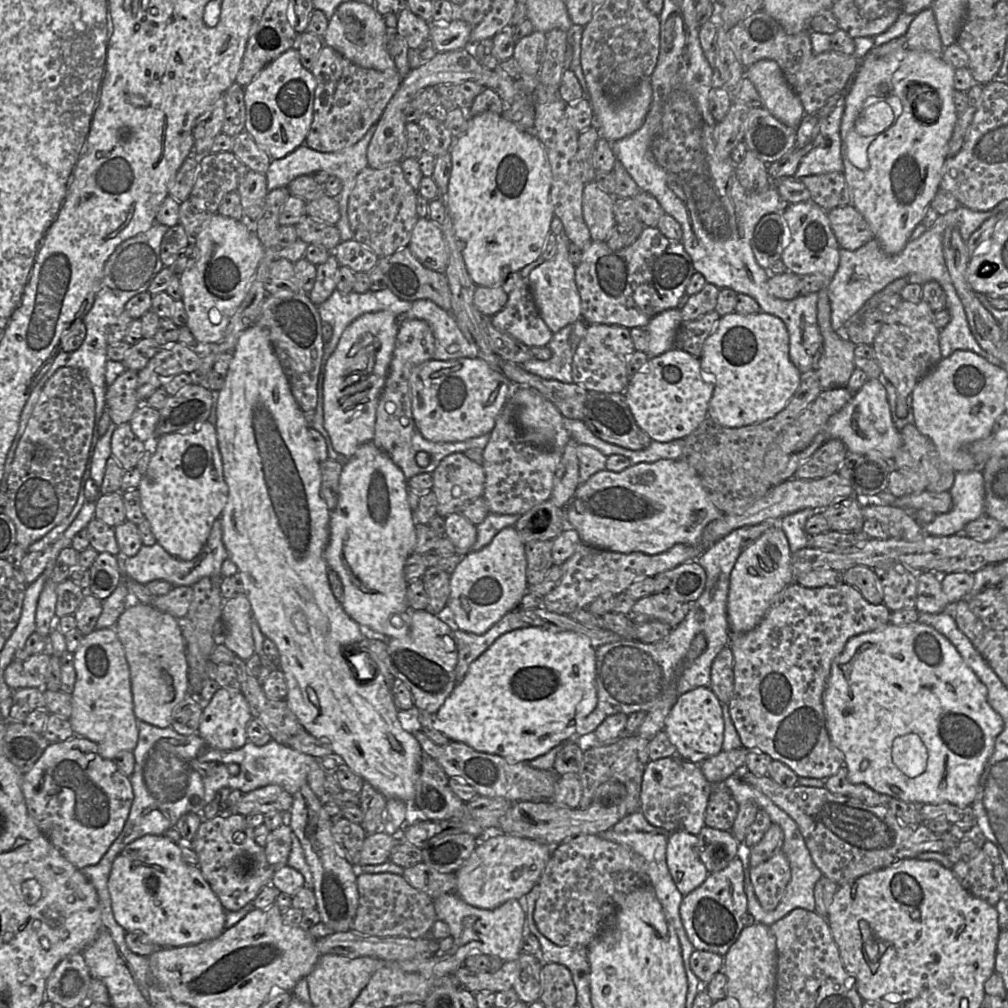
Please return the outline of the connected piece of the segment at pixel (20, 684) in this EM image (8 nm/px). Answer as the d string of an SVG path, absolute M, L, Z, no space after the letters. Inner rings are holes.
M50 650L30 655L20 661L13 659L4 671L4 680L12 690L20 688L44 688L48 678Z

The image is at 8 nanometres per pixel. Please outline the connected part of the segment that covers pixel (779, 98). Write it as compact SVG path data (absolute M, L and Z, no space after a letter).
M762 59L744 70L760 95L763 106L784 125L797 129L805 115L803 105L774 60Z

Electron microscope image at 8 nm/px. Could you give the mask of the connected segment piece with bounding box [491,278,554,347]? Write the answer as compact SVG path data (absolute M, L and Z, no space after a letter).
M528 278L522 286L516 287L509 294L505 307L491 317L491 322L497 330L518 339L528 347L547 346L554 335L536 307L528 285Z

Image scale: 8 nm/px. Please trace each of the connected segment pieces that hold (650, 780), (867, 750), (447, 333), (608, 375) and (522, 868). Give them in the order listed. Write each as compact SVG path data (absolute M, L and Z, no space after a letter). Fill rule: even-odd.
M675 756L649 761L642 776L640 793L640 811L653 826L663 828L667 833L684 831L698 835L705 826L705 812L714 785L711 784L701 771L699 764L692 763Z
M918 622L901 626L889 623L881 629L850 638L843 651L832 662L830 675L823 693L823 705L826 728L831 742L841 752L843 764L848 769L848 781L852 784L865 784L880 794L913 804L952 804L959 808L971 806L977 795L980 778L993 753L996 738L1004 729L1002 717L988 703L986 686L963 661L954 645L931 626ZM906 734L918 735L928 750L927 767L921 775L914 778L904 775L892 761L894 740Z
M421 299L412 302L411 309L398 317L398 324L407 319L423 320L430 325L435 337L433 360L478 358L476 347L463 335L453 316L433 301Z
M589 324L573 358L573 383L587 391L623 393L629 383L628 360L635 352L630 329L620 325Z
M504 832L480 839L467 861L456 871L454 892L467 904L493 910L508 900L525 897L537 884L552 854L552 847Z

